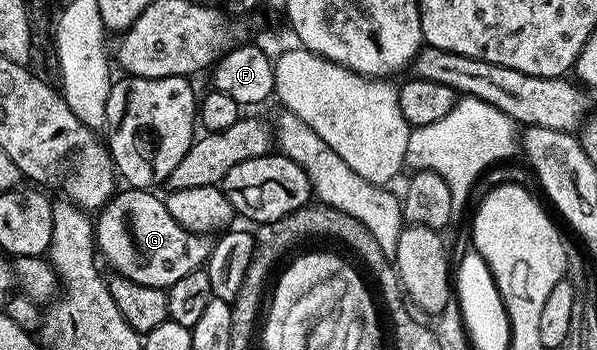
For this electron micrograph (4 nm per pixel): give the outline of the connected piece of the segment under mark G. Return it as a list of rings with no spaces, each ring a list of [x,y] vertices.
[[[128,186],[122,189],[95,216],[96,247],[102,257],[109,259],[116,275],[126,276],[143,286],[168,290],[179,278],[202,267],[212,256],[210,237],[179,226],[156,191]]]

